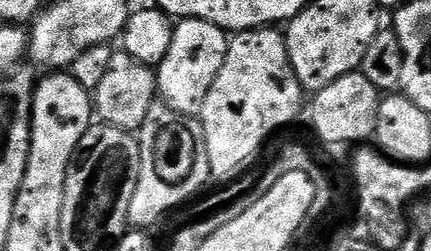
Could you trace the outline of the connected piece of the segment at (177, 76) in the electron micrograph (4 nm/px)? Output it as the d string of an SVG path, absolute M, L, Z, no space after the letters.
M191 17L179 20L174 26L172 35L172 47L168 47L168 55L156 66L158 79L158 97L168 107L172 107L178 113L187 115L201 114L204 107L204 99L208 99L208 91L212 91L212 83L216 83L216 75L220 75L220 67L224 67L224 59L228 55L230 37L226 30L216 27L207 21L192 19Z

